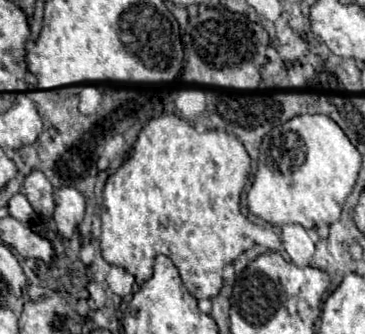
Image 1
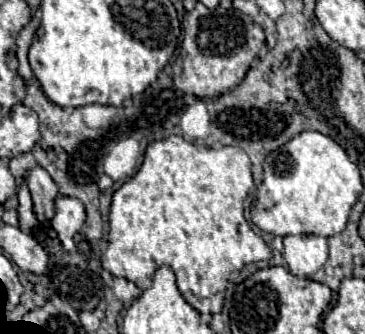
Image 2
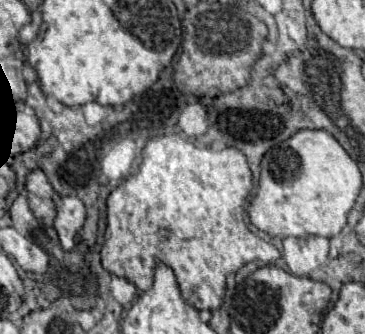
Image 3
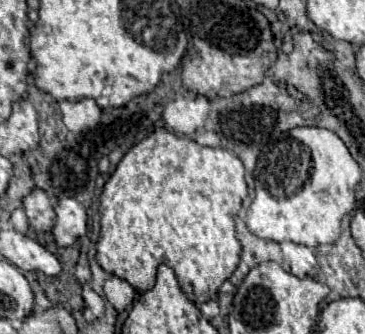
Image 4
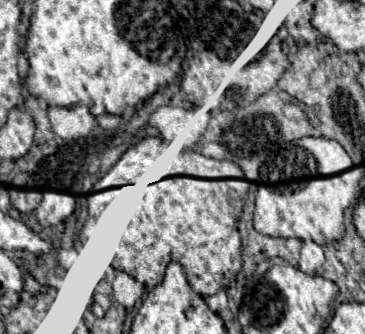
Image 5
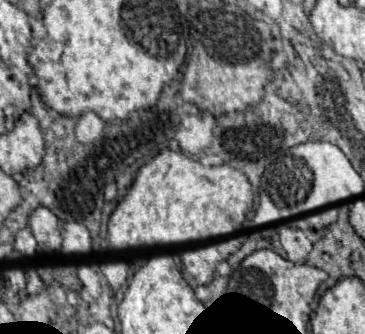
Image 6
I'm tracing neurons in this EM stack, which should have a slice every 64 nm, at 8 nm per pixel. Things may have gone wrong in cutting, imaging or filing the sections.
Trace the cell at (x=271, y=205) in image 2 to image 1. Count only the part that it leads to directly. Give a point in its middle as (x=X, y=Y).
(x=308, y=168)

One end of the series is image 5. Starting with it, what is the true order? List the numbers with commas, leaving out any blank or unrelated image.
5, 4, 6, 1, 3, 2

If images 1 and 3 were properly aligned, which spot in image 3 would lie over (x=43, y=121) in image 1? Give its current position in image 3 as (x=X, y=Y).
(x=43, y=128)

